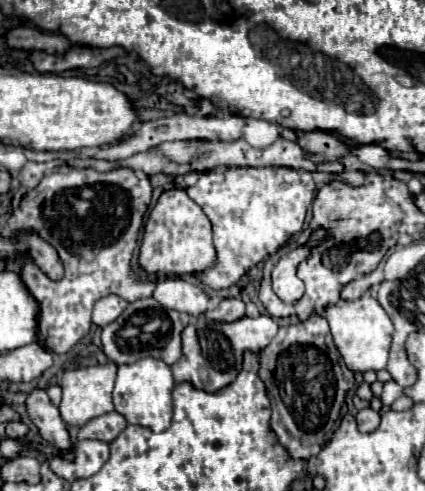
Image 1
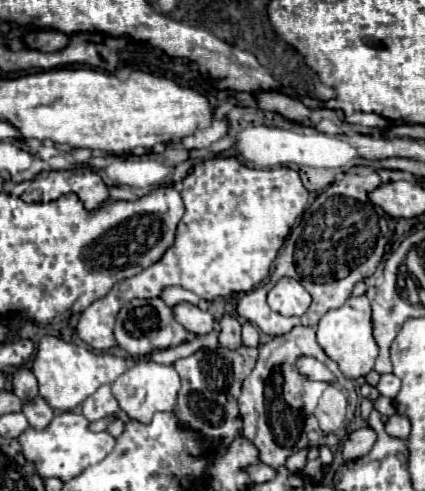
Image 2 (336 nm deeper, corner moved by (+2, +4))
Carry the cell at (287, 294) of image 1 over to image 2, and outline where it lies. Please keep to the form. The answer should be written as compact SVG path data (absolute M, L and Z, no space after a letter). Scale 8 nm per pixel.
M282 278L268 292L268 304L278 314L300 316L310 306L310 294L306 294L306 288L300 282L294 282L292 278Z

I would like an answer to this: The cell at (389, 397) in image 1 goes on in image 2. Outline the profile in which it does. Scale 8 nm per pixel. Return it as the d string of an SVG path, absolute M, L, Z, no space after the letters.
M382 374L380 376L380 382L378 382L378 392L390 400L396 398L398 390L400 390L400 380L394 376L394 374Z

